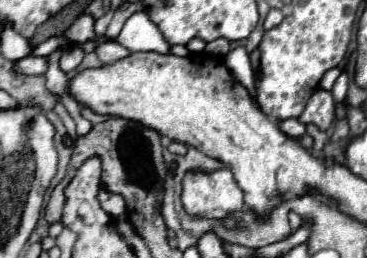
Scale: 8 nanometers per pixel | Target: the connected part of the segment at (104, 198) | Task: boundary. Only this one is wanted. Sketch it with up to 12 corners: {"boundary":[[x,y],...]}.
{"boundary":[[98,192],[98,202],[114,218],[126,210],[118,194]]}

